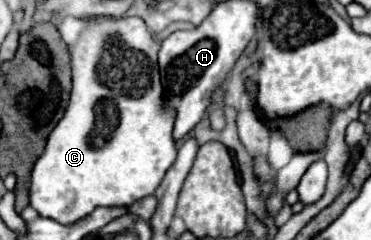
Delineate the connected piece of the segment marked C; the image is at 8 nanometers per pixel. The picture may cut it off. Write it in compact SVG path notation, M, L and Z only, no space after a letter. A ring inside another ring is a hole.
M136 16L88 18L86 22L88 26L70 48L72 96L66 114L48 136L46 148L34 164L30 184L30 206L34 206L40 216L60 224L72 224L88 216L98 206L132 206L134 202L154 194L164 174L176 160L176 140L172 138L176 118L172 118L172 110L164 110L164 98L160 98L160 42L154 40L144 20ZM112 82L130 82L130 86L124 92L122 84Z

